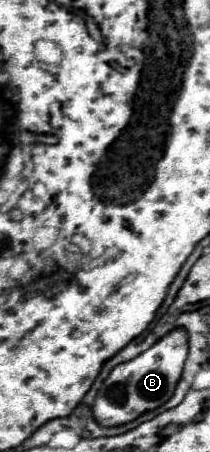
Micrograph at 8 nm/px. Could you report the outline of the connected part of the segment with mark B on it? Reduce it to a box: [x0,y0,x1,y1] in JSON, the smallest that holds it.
[93,328,189,426]

